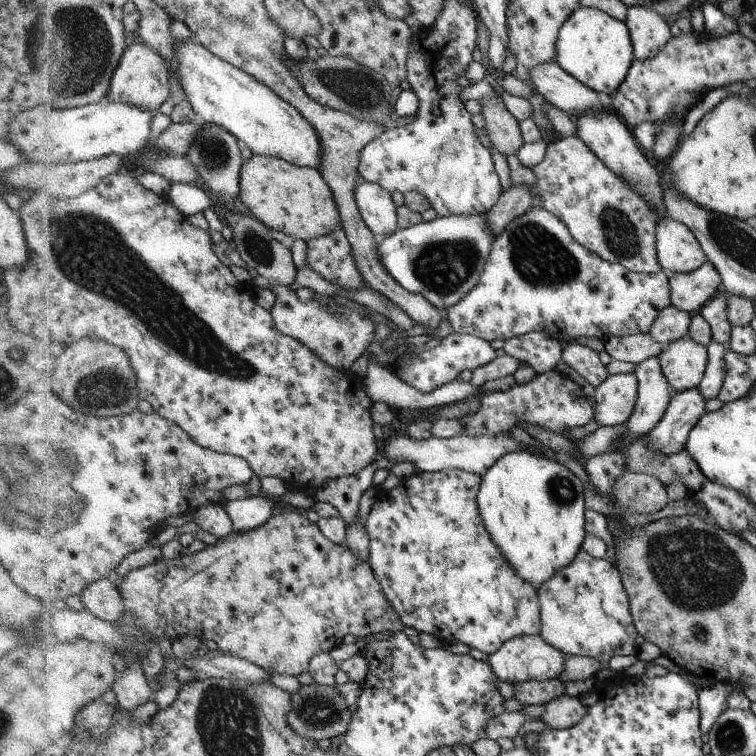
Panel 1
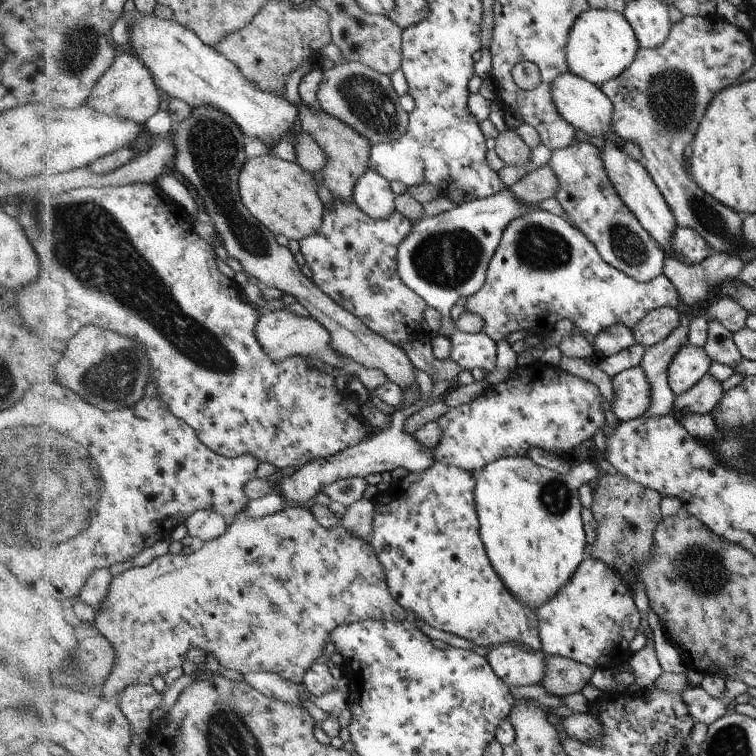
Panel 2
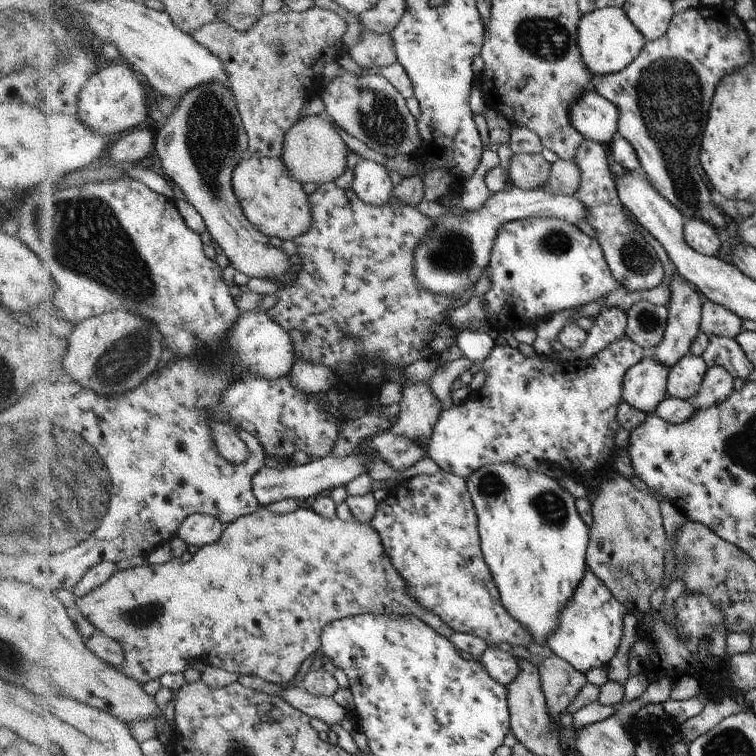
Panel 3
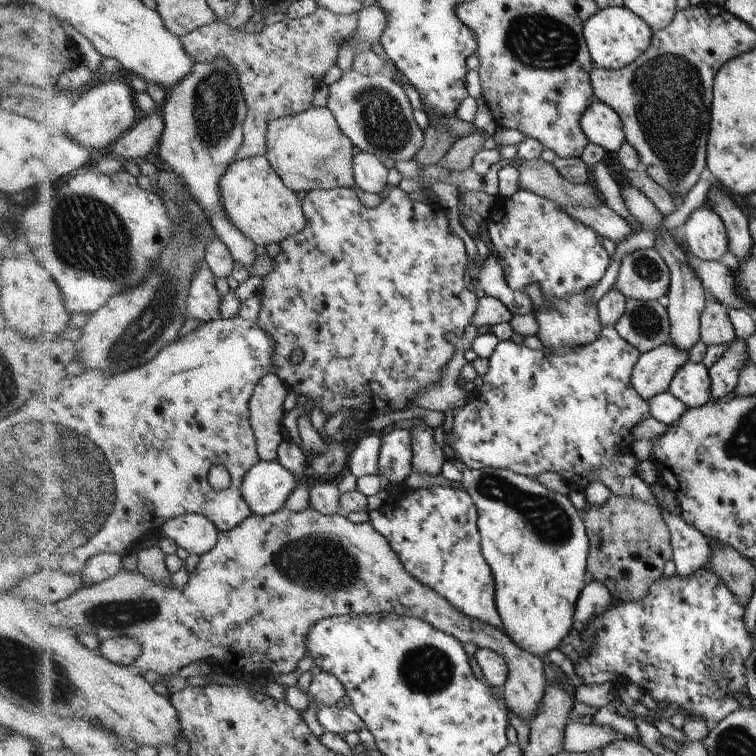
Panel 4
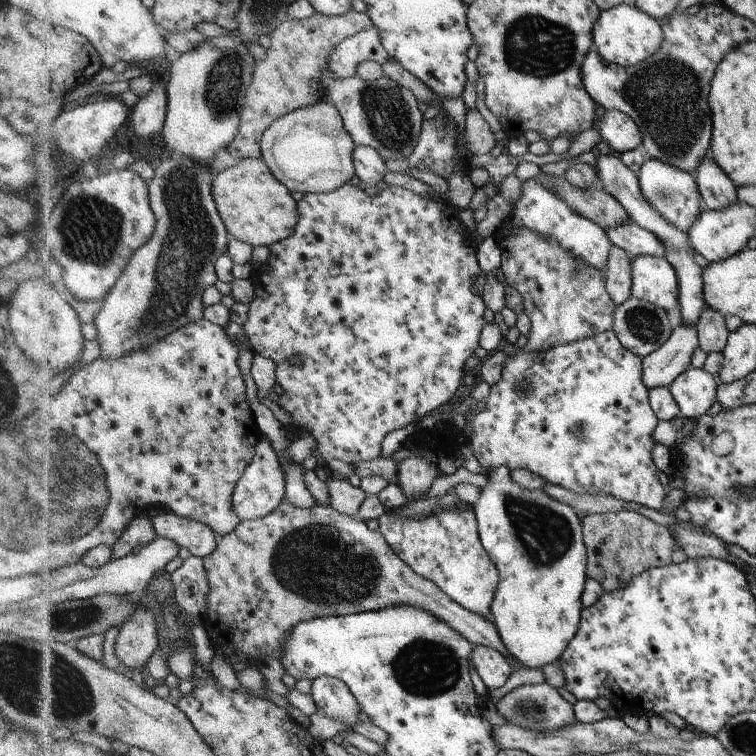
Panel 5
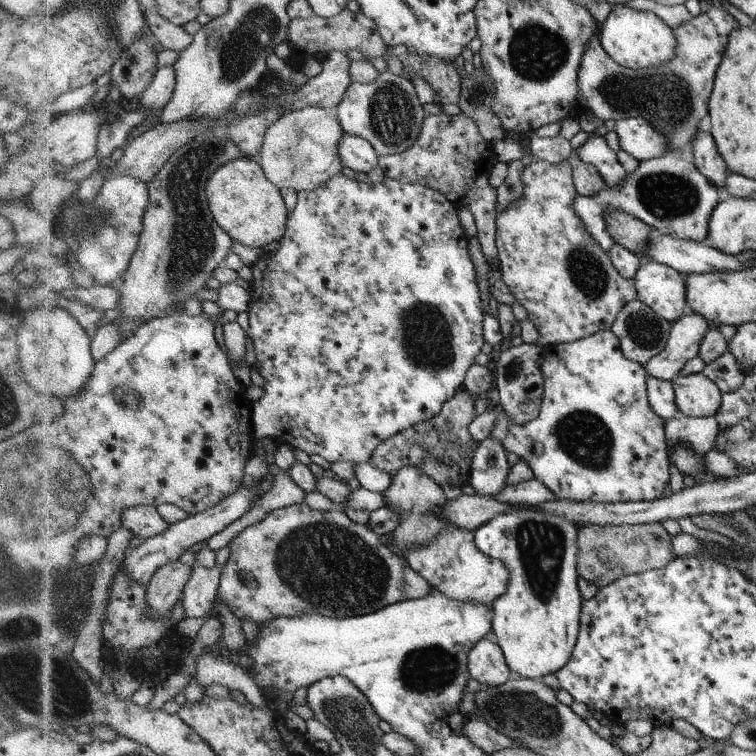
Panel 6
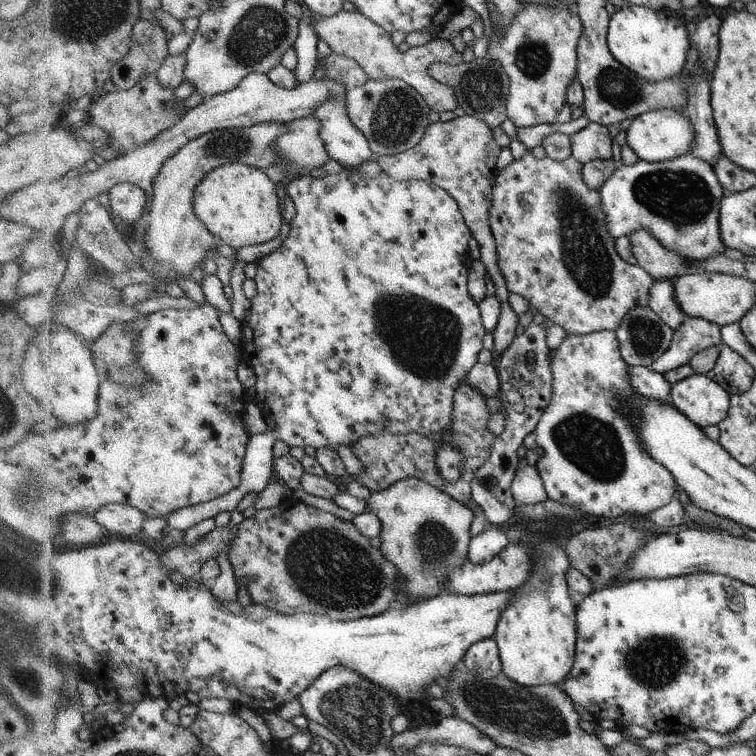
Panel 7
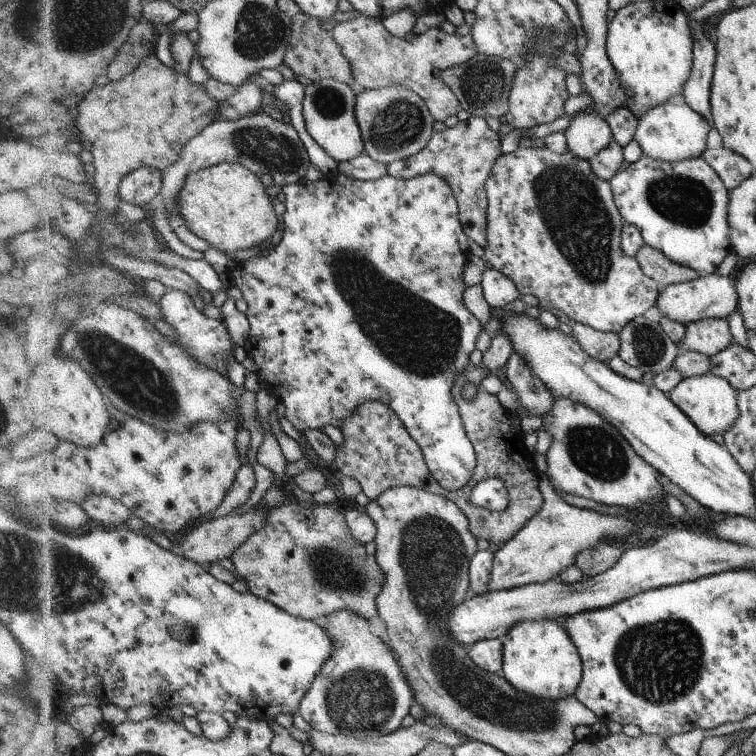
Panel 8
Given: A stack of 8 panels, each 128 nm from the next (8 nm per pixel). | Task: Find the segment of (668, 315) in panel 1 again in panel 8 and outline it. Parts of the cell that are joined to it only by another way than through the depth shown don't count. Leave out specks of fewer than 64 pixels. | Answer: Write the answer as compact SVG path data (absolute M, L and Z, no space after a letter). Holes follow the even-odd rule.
M644 315L636 317L619 334L619 355L626 364L654 376L674 368L678 346L656 320Z

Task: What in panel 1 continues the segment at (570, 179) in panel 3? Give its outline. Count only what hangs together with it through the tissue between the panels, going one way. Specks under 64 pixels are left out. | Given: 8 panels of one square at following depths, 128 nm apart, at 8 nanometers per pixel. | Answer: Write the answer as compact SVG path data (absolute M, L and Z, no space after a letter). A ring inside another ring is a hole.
M513 184L509 190L502 193L497 204L485 214L485 221L495 238L510 222L530 210L533 197L533 192L527 184Z

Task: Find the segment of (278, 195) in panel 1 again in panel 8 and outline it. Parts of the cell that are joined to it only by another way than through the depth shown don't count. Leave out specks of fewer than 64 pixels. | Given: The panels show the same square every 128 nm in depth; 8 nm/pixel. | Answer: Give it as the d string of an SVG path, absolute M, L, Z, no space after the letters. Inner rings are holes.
M223 162L190 173L181 190L179 212L183 222L200 238L225 253L265 247L282 223L264 182L244 163Z

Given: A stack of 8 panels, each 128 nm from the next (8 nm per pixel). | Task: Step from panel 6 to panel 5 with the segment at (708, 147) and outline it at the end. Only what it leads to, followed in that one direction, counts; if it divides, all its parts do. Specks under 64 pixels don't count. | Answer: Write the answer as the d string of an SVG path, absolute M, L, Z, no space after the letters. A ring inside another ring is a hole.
M710 150L701 158L701 166L694 174L702 199L710 210L721 209L738 201L736 184L710 156Z

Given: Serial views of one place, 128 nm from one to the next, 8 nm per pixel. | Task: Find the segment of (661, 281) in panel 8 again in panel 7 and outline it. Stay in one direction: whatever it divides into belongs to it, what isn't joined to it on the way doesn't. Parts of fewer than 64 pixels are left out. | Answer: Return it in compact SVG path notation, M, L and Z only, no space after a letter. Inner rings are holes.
M638 229L626 236L630 239L637 264L650 273L656 281L676 280L691 272L685 259L663 247L662 243L648 231Z

